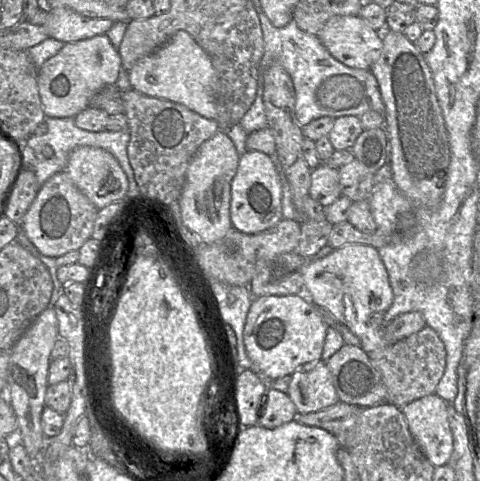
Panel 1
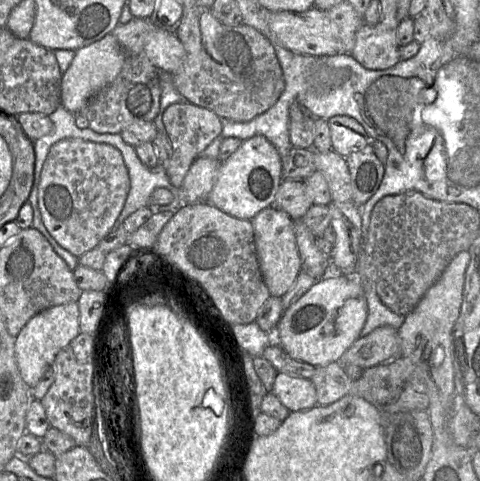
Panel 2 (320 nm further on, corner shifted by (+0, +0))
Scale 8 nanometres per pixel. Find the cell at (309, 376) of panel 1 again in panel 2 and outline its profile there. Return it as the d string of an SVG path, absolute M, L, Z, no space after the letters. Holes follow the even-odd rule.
M278 372L272 393L290 411L308 410L317 405L317 392L311 379Z

